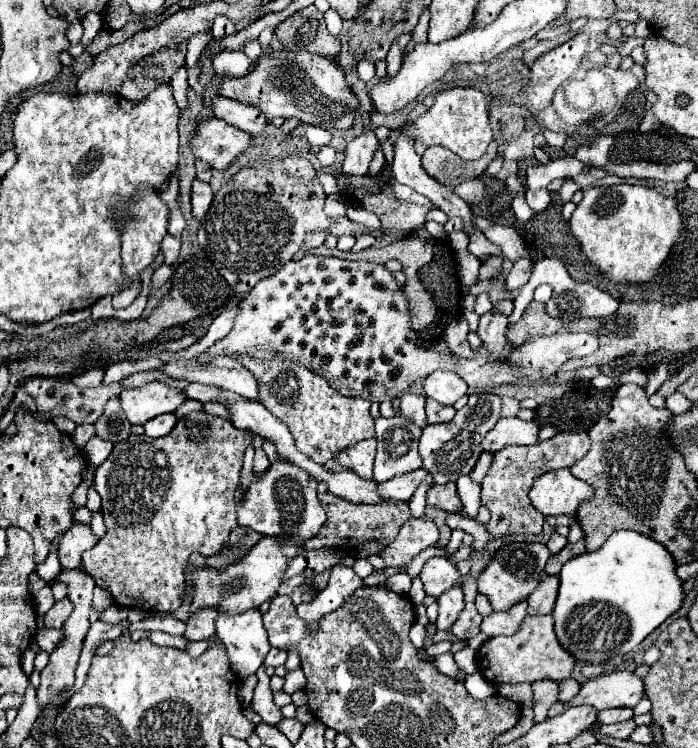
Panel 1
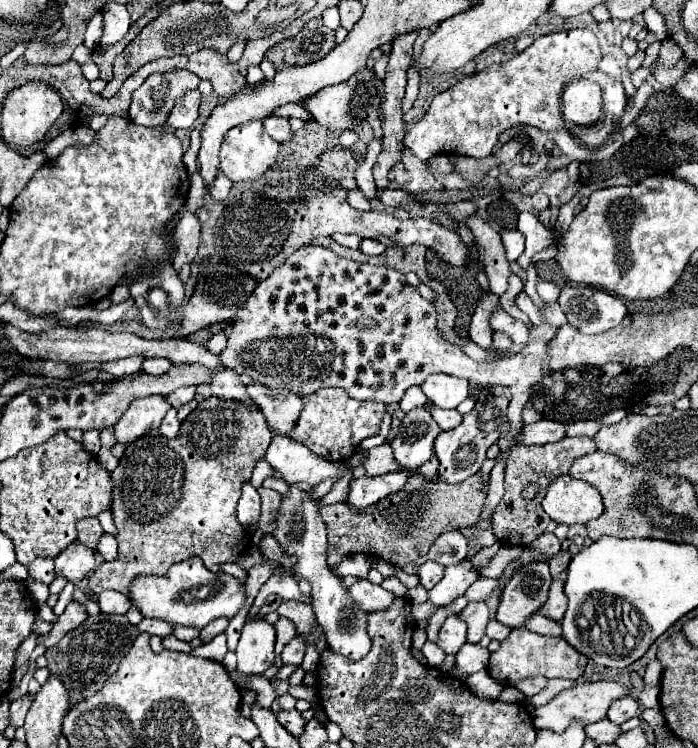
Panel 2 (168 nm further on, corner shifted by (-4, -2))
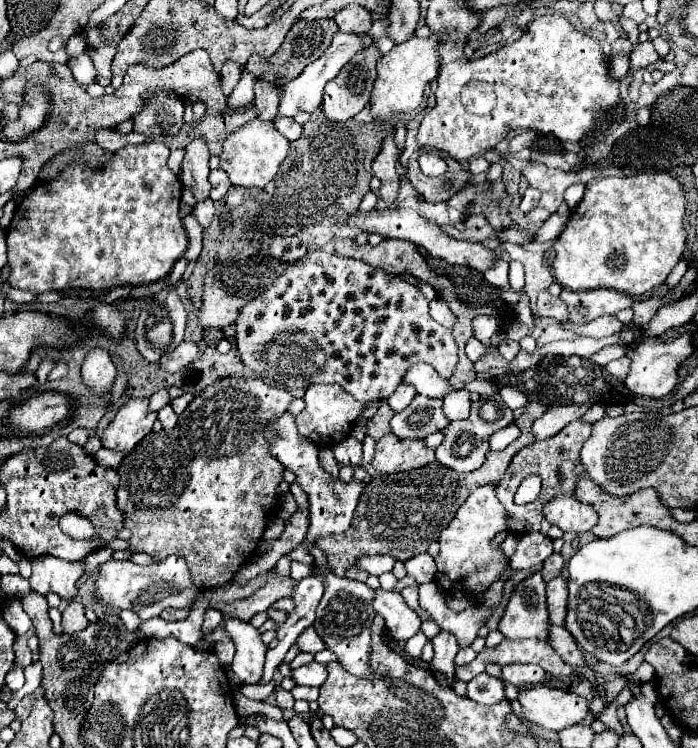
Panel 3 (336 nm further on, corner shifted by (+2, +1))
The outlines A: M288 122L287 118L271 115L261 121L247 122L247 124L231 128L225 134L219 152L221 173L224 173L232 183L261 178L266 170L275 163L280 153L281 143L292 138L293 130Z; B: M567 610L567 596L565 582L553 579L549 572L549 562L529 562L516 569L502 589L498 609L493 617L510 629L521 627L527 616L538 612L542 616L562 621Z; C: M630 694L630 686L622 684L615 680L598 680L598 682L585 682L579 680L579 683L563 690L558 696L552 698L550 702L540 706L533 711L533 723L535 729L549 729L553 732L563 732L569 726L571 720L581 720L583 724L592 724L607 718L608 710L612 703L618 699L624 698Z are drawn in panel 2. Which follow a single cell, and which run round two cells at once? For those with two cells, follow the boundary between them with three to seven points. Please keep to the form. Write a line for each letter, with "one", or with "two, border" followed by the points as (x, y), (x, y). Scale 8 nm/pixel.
A: two, border (261, 120), (263, 129), (276, 142), (280, 143)
B: two, border (553, 579), (547, 590), (546, 599), (537, 611)
C: one

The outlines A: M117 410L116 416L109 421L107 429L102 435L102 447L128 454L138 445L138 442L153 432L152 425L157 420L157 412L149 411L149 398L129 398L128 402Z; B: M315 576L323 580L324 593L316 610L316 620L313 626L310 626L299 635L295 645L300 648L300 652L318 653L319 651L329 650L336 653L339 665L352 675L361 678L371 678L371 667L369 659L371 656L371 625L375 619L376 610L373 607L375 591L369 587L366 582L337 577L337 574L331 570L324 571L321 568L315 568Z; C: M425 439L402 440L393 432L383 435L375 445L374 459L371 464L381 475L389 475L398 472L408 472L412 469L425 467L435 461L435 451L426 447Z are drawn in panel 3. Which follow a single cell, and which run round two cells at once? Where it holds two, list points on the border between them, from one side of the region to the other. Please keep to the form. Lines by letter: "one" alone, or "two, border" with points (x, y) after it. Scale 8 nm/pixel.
A: one
B: two, border (313, 625), (313, 629), (321, 638), (326, 649)
C: one

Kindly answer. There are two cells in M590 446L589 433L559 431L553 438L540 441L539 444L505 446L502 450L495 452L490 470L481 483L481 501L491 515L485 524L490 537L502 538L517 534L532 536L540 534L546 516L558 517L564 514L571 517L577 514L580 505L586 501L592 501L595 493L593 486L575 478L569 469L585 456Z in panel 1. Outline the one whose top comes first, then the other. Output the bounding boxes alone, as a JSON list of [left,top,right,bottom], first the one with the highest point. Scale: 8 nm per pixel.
[[481,431,591,538],[529,468,594,517]]

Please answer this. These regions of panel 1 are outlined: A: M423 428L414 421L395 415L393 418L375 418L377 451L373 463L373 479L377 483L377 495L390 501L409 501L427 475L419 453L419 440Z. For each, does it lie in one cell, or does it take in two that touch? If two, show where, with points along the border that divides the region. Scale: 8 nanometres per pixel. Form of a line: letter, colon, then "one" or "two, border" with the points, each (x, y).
A: two, border (422, 467), (417, 467), (405, 473), (399, 473), (377, 483)

